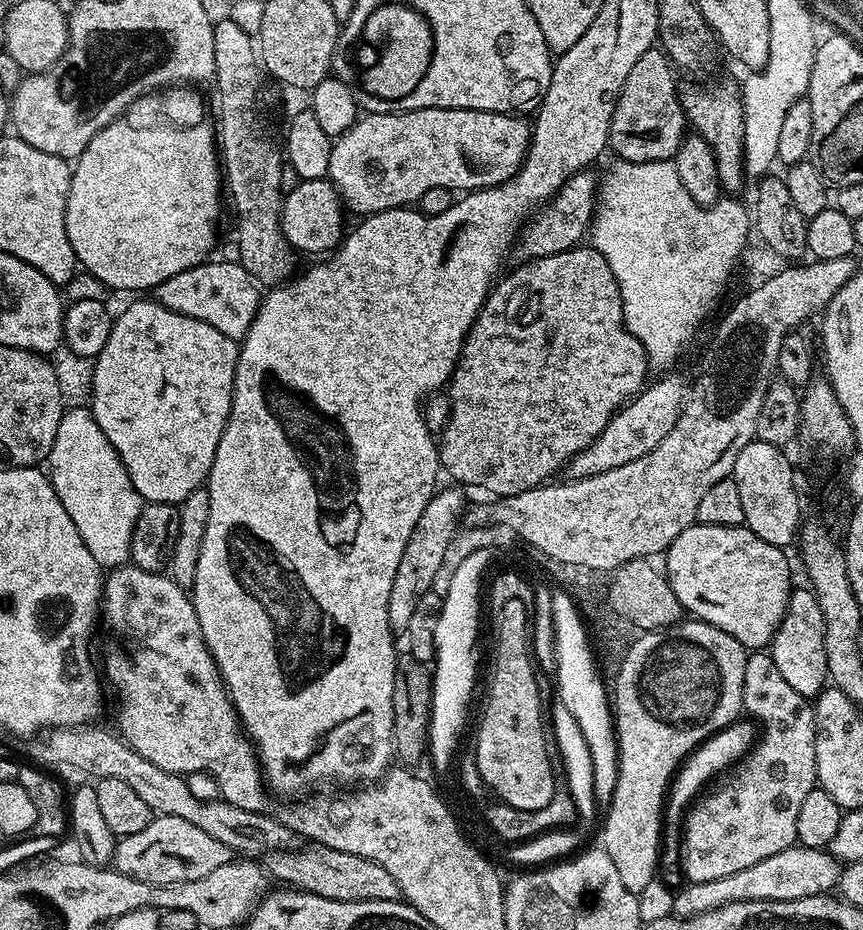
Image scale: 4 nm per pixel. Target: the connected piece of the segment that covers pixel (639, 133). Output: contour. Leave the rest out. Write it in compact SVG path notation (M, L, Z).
M654 46L650 50L646 50L646 54L642 54L642 58L638 58L638 62L634 62L634 67L631 68L630 74L626 74L626 82L622 86L620 96L616 100L614 106L614 114L612 115L612 121L610 122L610 134L608 135L608 142L611 151L616 151L615 154L621 160L629 160L630 162L654 162L655 160L672 160L675 157L676 152L680 149L680 144L683 142L686 135L686 117L684 114L684 108L680 104L681 93L676 92L676 76L674 73L674 65L672 61L668 59L663 51L659 47Z

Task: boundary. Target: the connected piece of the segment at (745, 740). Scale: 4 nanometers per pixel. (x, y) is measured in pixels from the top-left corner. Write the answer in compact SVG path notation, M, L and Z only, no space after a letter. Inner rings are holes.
M746 718L737 719L706 739L681 764L676 775L669 783L669 795L665 797L662 813L662 849L660 853L660 878L668 888L679 889L684 882L683 869L680 866L680 846L683 844L684 817L693 800L716 777L731 769L748 755L758 738L757 725Z

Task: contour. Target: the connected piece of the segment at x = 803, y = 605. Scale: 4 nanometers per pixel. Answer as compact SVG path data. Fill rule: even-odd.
M793 587L792 592L788 595L788 605L784 611L784 617L778 630L772 635L770 654L774 658L774 666L778 666L779 672L782 673L782 678L786 678L787 684L792 689L798 690L798 694L815 698L824 691L829 683L826 662L826 624L823 622L822 607L811 587Z

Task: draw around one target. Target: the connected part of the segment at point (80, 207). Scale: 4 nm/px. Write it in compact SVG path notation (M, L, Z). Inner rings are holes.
M173 86L171 88L166 88L163 90L157 90L155 92L150 92L145 95L139 96L133 104L125 110L125 112L116 117L115 120L111 120L103 130L98 134L94 134L94 138L90 138L90 142L86 146L86 150L82 155L76 157L74 161L74 167L72 169L72 185L70 186L70 194L68 195L68 201L66 202L66 234L70 238L70 246L74 246L74 254L76 255L79 267L83 271L88 272L93 275L94 278L101 280L104 285L107 285L109 289L114 290L114 288L148 288L148 290L154 290L162 282L166 282L174 274L178 274L182 270L187 268L192 268L196 264L205 263L208 251L212 248L212 243L216 240L216 219L220 216L220 192L222 196L222 161L218 155L218 132L212 124L208 121L208 112L204 109L204 100L199 96L197 89L192 86Z

